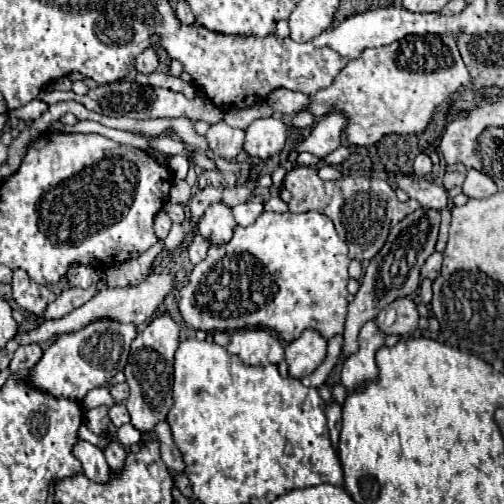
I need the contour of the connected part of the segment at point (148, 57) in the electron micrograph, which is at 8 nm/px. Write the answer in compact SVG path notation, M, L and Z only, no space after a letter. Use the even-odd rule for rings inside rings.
M148 47L136 57L136 71L148 75L148 73L154 73L156 69L158 69L158 55L152 47Z

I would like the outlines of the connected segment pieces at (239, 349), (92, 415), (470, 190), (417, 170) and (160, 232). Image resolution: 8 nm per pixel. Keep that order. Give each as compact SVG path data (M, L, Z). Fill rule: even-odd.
M268 329L216 331L214 341L228 353L238 355L248 365L280 363L284 359L282 341Z
M102 405L102 407L90 409L90 411L86 413L86 425L88 425L88 429L90 429L90 431L94 431L94 433L98 433L98 435L108 431L108 425L110 425L108 409L110 409L110 407Z
M468 169L468 177L466 177L464 185L462 185L462 191L468 197L484 199L484 197L494 195L498 191L498 187L496 187L496 183L488 175L484 175L484 173L476 171L476 169Z
M420 153L416 159L414 159L414 175L416 177L424 177L424 175L428 175L432 171L432 161L430 161L430 157L428 157L428 153Z
M158 213L158 215L156 215L154 231L156 231L158 237L166 237L168 231L170 231L170 225L172 225L172 221L168 219L168 215L164 215L164 213Z

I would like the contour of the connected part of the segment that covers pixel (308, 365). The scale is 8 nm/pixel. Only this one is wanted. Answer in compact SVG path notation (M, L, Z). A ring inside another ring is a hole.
M308 329L296 341L288 343L286 361L290 375L300 379L318 369L326 359L326 347L328 341L316 329Z

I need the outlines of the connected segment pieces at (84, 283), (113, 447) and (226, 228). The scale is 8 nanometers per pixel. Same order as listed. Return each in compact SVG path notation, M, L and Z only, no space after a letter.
M74 265L74 267L70 267L68 273L66 273L66 277L68 277L68 283L72 287L82 287L82 289L86 289L90 283L94 283L94 281L100 279L100 275L96 273L96 269L88 267L88 265Z
M112 441L110 445L108 445L108 449L104 451L104 455L106 455L106 461L108 461L108 465L110 465L110 471L112 471L112 475L120 475L122 473L122 469L124 469L124 463L126 463L126 449L120 445L120 441Z
M216 203L216 205L208 207L204 217L200 219L198 231L202 237L206 237L210 241L210 245L222 247L232 239L234 227L236 227L236 223L234 223L232 211L226 205Z

